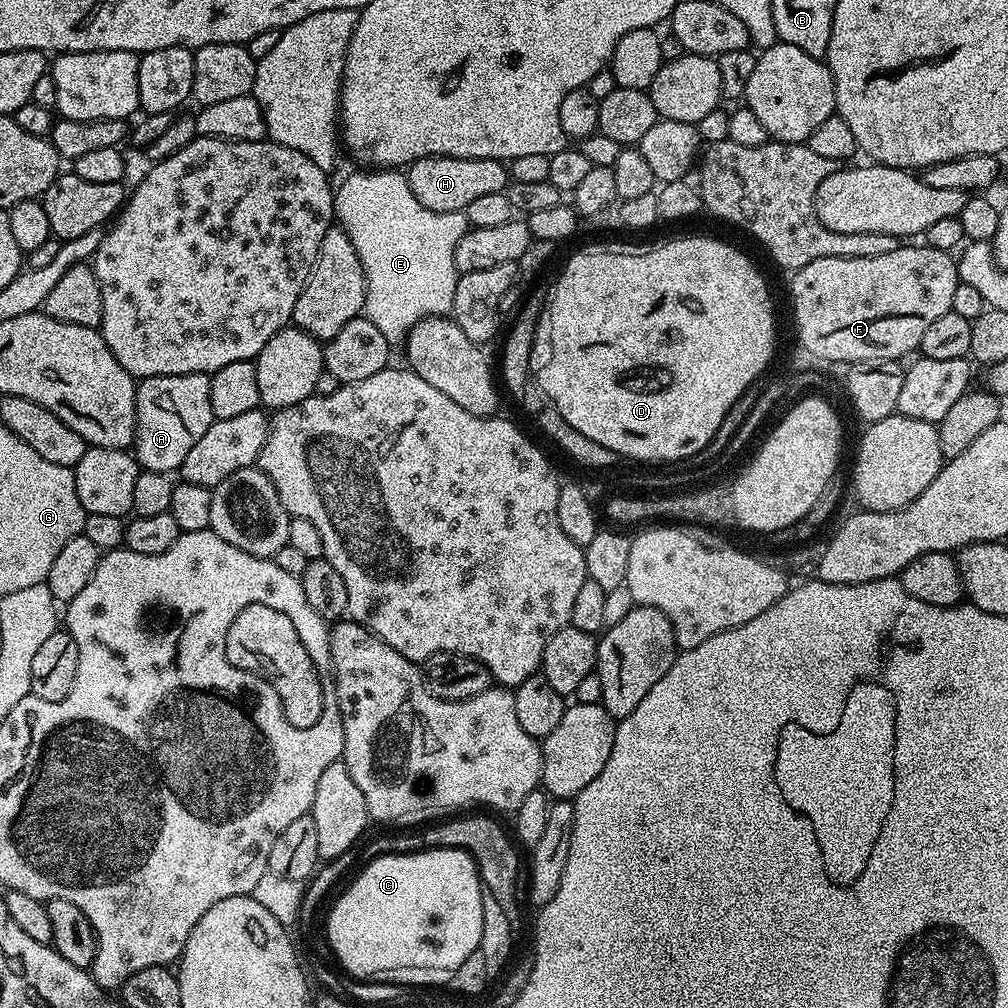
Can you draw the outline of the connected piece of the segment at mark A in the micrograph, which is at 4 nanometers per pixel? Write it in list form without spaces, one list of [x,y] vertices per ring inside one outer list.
[[[203,372],[181,376],[149,376],[136,386],[136,439],[134,455],[146,472],[175,473],[186,454],[213,422],[210,379]]]

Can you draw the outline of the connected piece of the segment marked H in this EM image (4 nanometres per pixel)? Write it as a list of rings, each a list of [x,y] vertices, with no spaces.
[[[431,156],[407,165],[408,185],[414,198],[435,212],[462,212],[478,197],[503,192],[510,183],[510,172],[499,160],[478,160]]]

